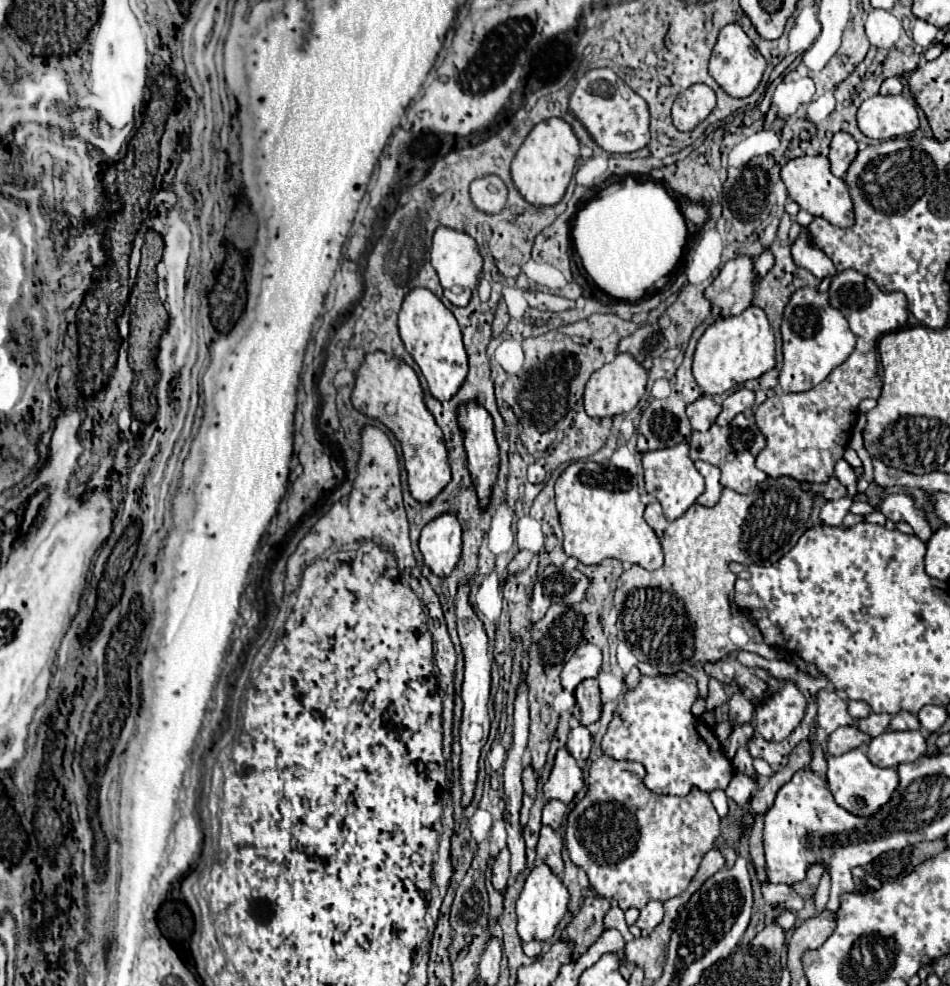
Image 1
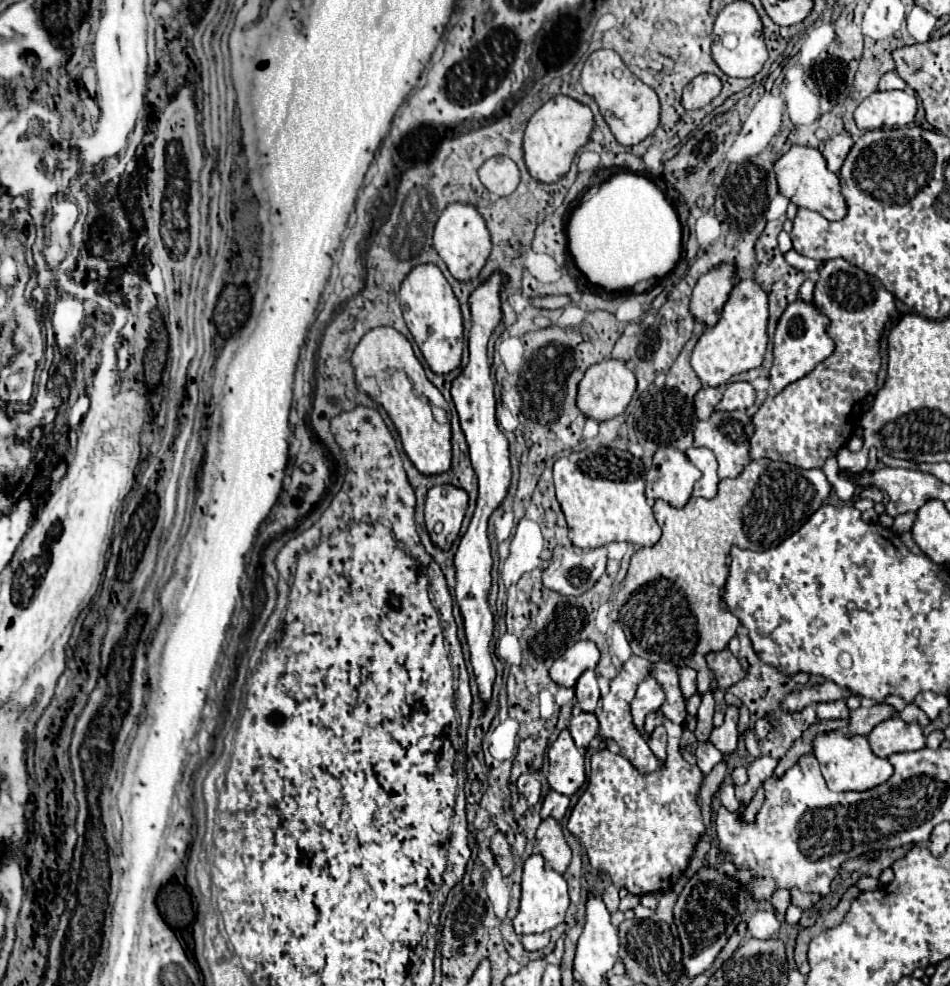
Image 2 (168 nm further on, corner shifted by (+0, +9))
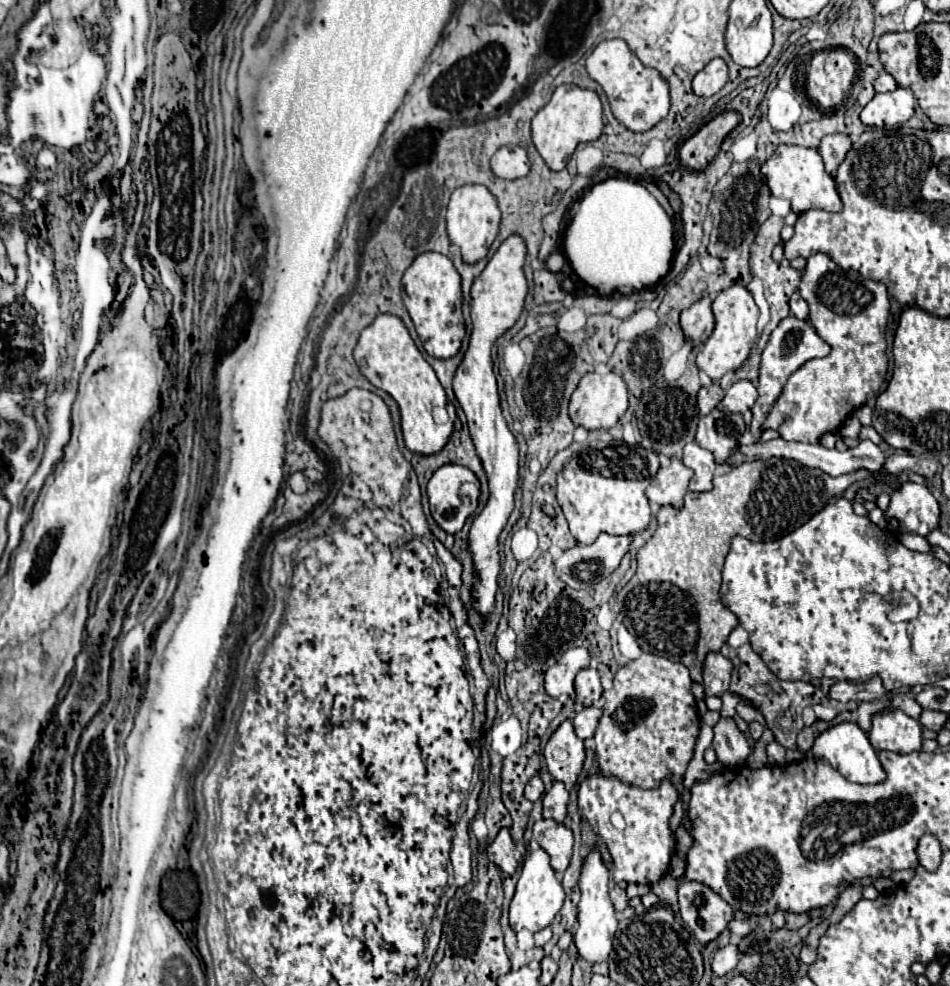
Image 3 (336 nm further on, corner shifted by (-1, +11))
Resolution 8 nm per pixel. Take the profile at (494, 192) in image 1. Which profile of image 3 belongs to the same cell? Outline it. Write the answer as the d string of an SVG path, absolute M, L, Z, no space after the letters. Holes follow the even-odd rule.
M506 145L500 147L490 159L492 171L502 179L520 179L526 177L530 171L530 157L524 147L520 145Z

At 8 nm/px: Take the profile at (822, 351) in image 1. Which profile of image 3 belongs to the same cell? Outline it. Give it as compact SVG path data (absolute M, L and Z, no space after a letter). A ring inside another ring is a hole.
M786 317L786 321L780 321L780 325L772 331L770 341L762 353L762 365L760 365L760 377L758 377L758 401L752 407L752 423L750 423L750 431L756 439L760 439L760 435L764 433L762 423L768 417L768 411L772 409L772 405L776 403L776 399L782 393L784 383L788 381L788 377L798 371L806 361L816 359L816 357L826 357L830 353L830 345L826 345L826 341L822 341L818 337L818 333L814 333L812 325L808 321L800 321L796 317Z

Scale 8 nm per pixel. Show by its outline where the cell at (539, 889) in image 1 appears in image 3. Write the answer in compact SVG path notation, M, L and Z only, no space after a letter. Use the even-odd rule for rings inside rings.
M542 849L532 851L522 863L522 873L516 883L514 899L510 903L510 927L514 931L528 929L528 931L536 933L552 923L556 913L562 909L562 903L564 903L564 889L562 889L560 881L554 877L554 869L550 865L548 853Z

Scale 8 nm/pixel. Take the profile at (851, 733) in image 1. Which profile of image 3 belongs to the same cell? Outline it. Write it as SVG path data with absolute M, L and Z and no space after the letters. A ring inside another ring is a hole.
M906 693L906 695L894 695L892 697L892 707L894 709L902 709L906 715L910 715L910 717L914 717L914 719L918 719L920 717L920 713L922 713L922 707L918 705L918 701L914 699L914 695L910 695L910 693Z

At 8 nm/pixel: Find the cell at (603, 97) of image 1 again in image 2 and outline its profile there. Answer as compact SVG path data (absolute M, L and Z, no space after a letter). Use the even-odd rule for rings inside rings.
M599 49L591 53L583 65L579 83L583 85L583 91L597 101L605 123L609 125L611 133L621 145L639 145L657 129L659 125L657 93L631 73L615 51Z

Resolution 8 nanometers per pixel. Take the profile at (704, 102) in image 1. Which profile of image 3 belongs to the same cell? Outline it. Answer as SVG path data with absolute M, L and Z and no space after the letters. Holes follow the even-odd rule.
M714 57L702 71L696 73L692 87L696 95L712 97L726 85L726 81L728 81L728 65L724 59Z

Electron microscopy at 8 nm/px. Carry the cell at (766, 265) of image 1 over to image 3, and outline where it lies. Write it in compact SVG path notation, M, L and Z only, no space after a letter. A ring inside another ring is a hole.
M732 285L724 291L718 293L718 297L712 303L712 311L714 311L714 331L708 337L708 341L704 343L702 351L696 357L696 365L698 369L702 369L712 381L720 381L720 377L724 377L726 373L734 373L750 355L750 349L756 345L758 341L758 331L756 331L756 323L758 323L758 307L752 299L752 293L742 287L742 285Z

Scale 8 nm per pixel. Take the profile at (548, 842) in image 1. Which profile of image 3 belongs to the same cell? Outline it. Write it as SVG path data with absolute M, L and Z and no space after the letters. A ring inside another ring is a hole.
M540 819L534 823L534 839L550 855L554 871L566 871L572 857L572 831L550 819Z

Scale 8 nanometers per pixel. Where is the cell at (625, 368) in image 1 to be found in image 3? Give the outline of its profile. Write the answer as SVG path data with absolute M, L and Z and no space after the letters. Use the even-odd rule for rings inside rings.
M610 371L606 375L586 373L570 397L570 409L568 411L570 411L570 419L574 421L574 425L584 427L586 431L596 431L596 429L614 427L618 423L618 419L626 413L626 409L628 409L626 383L622 381L622 377L618 373Z

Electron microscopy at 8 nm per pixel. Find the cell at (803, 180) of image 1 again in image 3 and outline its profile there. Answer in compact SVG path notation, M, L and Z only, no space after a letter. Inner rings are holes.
M778 145L774 155L762 163L762 175L768 181L768 189L774 197L788 199L794 213L804 213L808 209L824 209L824 211L840 211L842 201L836 191L834 179L826 173L822 157L816 149L800 147L800 145Z

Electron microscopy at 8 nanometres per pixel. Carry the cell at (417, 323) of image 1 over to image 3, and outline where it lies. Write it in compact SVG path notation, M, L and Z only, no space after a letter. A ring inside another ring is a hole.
M436 251L420 253L402 277L406 291L406 309L414 321L416 333L428 351L428 355L438 359L448 359L458 353L464 339L464 317L462 317L462 277L454 263Z

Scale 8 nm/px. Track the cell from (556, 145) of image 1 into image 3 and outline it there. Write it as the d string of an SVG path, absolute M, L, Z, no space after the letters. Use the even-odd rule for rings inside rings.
M560 85L556 87L550 103L542 107L532 119L532 141L546 165L554 171L562 171L578 143L598 139L602 135L602 129L602 103L598 93L592 89L582 89L578 85Z

